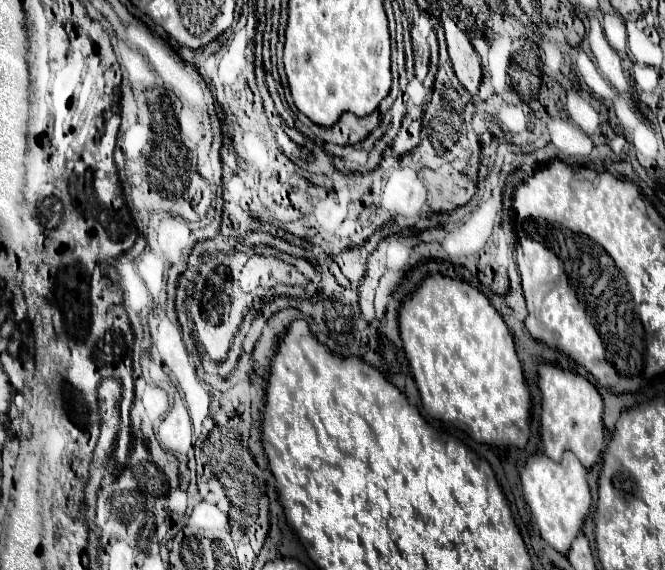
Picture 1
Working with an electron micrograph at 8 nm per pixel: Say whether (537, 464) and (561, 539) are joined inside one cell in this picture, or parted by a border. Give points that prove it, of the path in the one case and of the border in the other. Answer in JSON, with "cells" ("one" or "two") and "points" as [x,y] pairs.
{"cells":"one","points":[[553,502]]}

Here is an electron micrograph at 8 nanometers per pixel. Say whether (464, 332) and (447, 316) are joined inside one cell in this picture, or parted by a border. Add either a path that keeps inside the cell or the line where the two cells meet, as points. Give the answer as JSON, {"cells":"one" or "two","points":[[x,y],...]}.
{"cells":"one","points":[[450,331]]}

